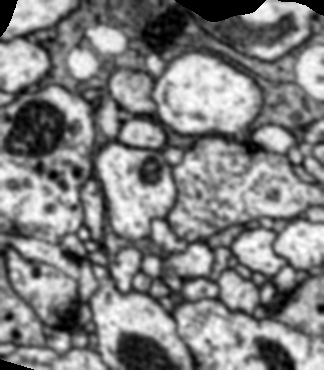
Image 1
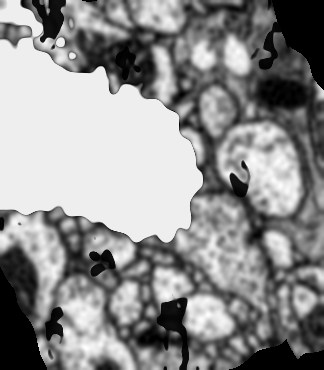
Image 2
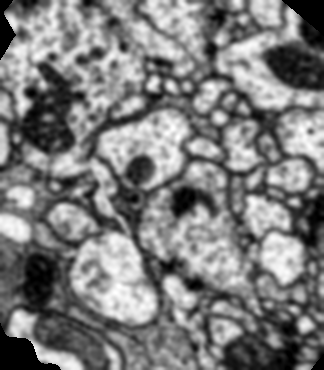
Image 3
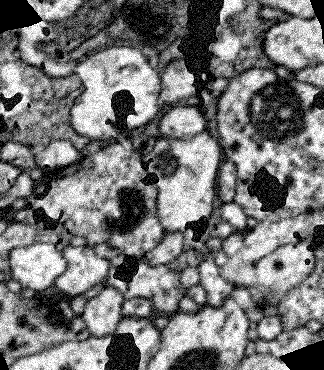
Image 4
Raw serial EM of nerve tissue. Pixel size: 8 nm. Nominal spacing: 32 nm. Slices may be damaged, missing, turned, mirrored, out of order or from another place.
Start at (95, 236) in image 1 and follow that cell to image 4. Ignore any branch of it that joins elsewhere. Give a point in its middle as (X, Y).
(228, 173)

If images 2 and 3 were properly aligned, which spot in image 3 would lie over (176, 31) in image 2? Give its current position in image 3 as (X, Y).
(5, 165)

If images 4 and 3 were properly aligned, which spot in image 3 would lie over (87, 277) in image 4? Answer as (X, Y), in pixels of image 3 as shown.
(268, 205)

